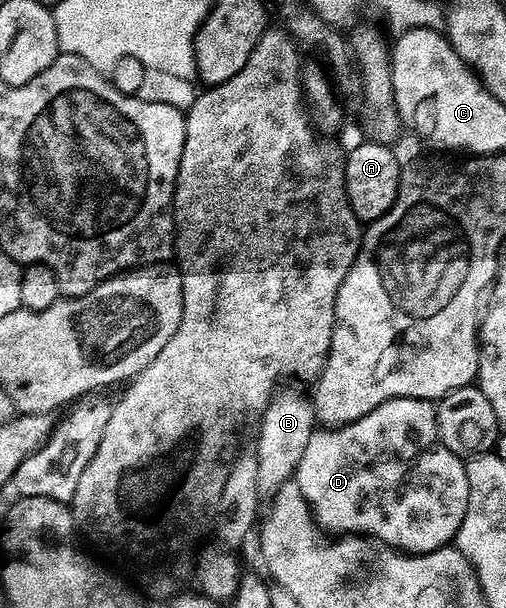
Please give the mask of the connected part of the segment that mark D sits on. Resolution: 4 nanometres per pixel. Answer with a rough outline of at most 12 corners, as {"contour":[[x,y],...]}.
{"contour":[[411,396],[308,438],[293,480],[326,534],[457,537],[468,474]]}

